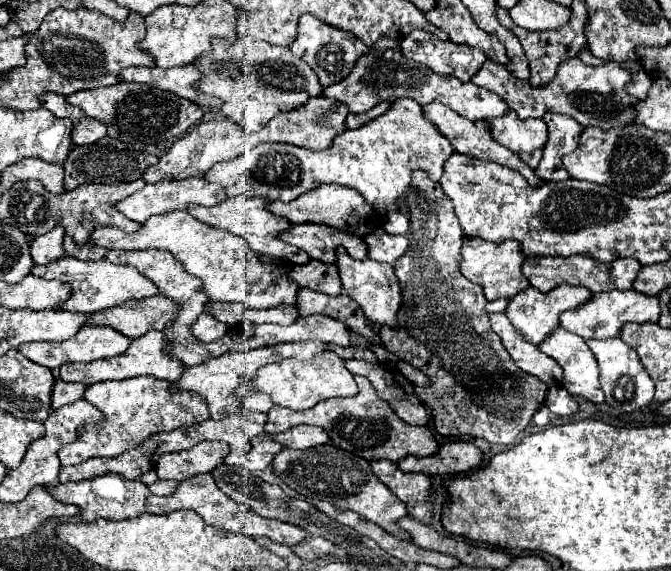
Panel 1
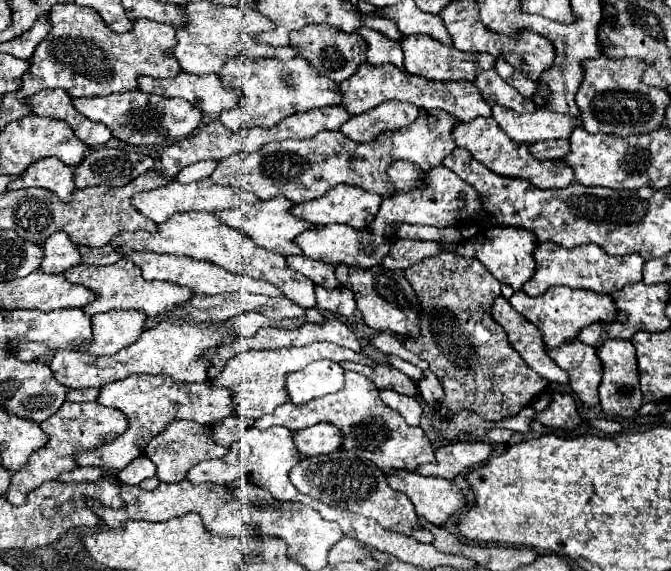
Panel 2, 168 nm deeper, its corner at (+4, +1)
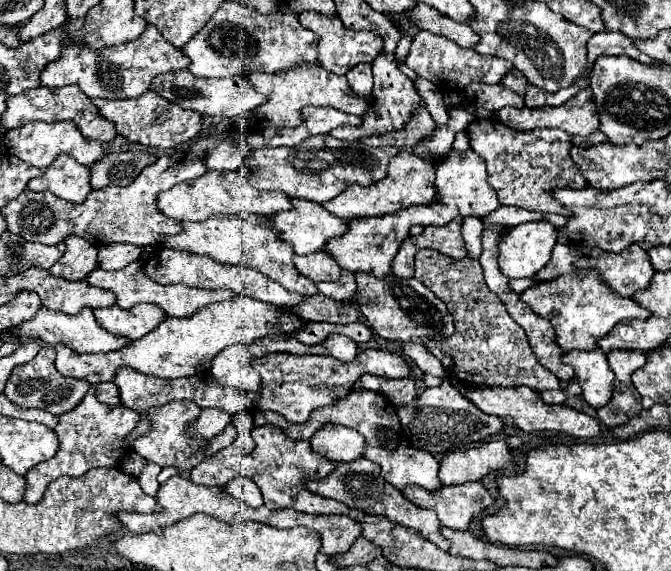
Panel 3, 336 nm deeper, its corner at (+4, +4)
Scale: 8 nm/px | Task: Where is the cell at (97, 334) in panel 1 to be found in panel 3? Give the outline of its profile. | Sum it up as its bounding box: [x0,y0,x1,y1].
[94,303,168,341]

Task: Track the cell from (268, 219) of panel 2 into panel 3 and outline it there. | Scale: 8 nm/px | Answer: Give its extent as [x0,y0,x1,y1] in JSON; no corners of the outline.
[270,199,348,255]

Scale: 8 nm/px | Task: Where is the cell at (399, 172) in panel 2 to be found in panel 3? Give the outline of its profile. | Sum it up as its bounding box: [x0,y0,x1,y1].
[324,151,436,219]

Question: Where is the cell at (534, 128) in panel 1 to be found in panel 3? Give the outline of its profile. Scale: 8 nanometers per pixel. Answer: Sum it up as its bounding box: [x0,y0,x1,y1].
[496,89,598,137]

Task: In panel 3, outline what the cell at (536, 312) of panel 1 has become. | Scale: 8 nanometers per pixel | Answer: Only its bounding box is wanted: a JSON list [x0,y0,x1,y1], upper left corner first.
[520,269,652,351]

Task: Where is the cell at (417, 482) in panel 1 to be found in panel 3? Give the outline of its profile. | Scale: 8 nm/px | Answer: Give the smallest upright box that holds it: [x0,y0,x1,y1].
[402,483,494,531]

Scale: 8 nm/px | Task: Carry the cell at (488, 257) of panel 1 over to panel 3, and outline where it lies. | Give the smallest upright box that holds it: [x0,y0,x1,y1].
[498,221,556,279]

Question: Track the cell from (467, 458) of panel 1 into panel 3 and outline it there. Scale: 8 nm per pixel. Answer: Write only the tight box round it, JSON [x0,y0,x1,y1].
[440,439,514,485]

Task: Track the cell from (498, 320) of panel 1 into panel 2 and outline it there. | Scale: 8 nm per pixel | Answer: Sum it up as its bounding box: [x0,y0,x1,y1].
[492,296,568,384]

